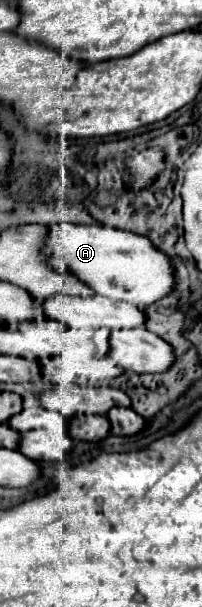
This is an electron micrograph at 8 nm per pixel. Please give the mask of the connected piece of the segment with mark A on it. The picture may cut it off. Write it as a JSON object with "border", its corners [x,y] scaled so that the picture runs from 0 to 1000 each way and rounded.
{"border":[[[337,366],[228,372],[238,389],[218,392],[208,415],[228,432],[297,448],[356,448],[475,484],[614,494],[673,504],[762,501],[851,478],[851,432],[822,418],[772,412],[752,399],[663,382],[515,376],[490,369],[386,371]]]}

